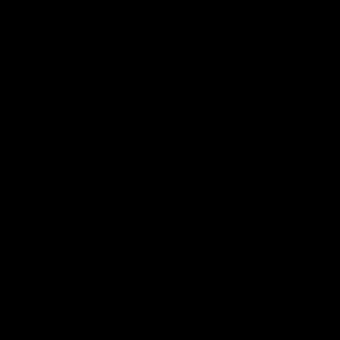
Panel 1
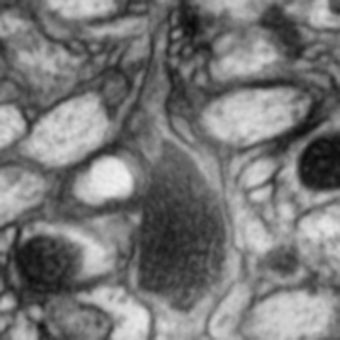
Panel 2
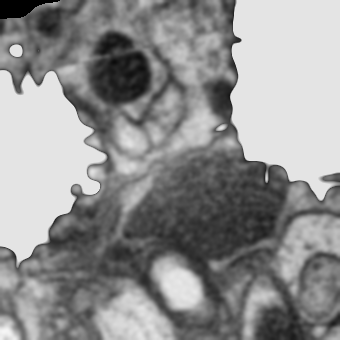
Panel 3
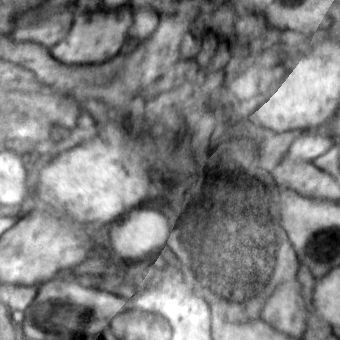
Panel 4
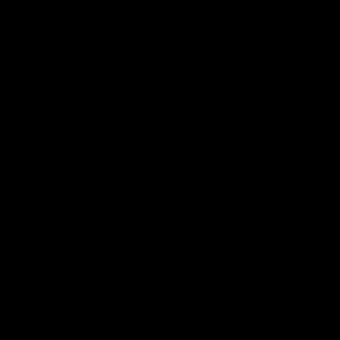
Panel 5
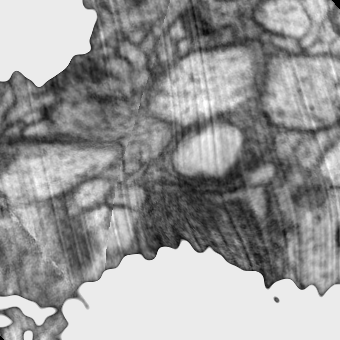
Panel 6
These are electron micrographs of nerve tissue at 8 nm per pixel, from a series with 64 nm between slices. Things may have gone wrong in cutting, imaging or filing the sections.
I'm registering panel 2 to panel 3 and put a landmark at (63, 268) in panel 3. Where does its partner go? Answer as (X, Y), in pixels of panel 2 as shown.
(149, 70)

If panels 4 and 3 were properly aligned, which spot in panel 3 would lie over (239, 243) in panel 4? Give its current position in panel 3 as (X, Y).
(223, 188)

